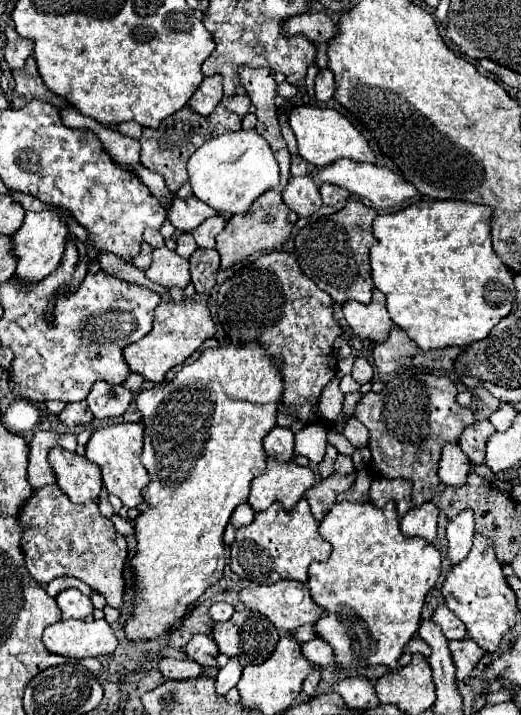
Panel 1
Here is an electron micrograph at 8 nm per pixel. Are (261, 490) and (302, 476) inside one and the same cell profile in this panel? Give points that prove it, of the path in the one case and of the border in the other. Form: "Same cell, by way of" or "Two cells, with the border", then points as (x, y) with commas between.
Same cell, by way of (286, 479)

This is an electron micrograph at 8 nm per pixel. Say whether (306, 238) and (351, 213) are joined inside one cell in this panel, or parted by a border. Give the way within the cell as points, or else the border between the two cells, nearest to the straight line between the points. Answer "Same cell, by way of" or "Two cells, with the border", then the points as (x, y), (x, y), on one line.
Same cell, by way of (332, 229)

